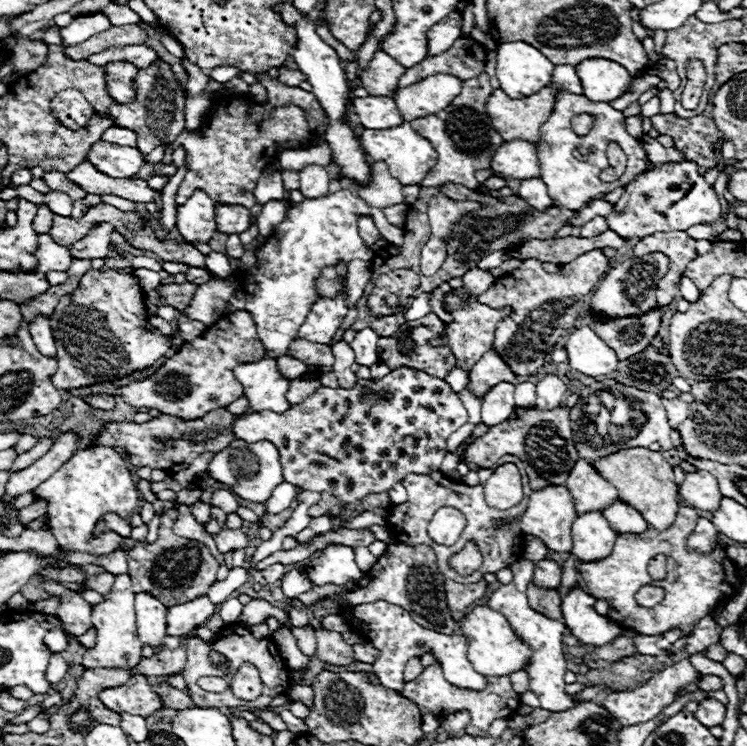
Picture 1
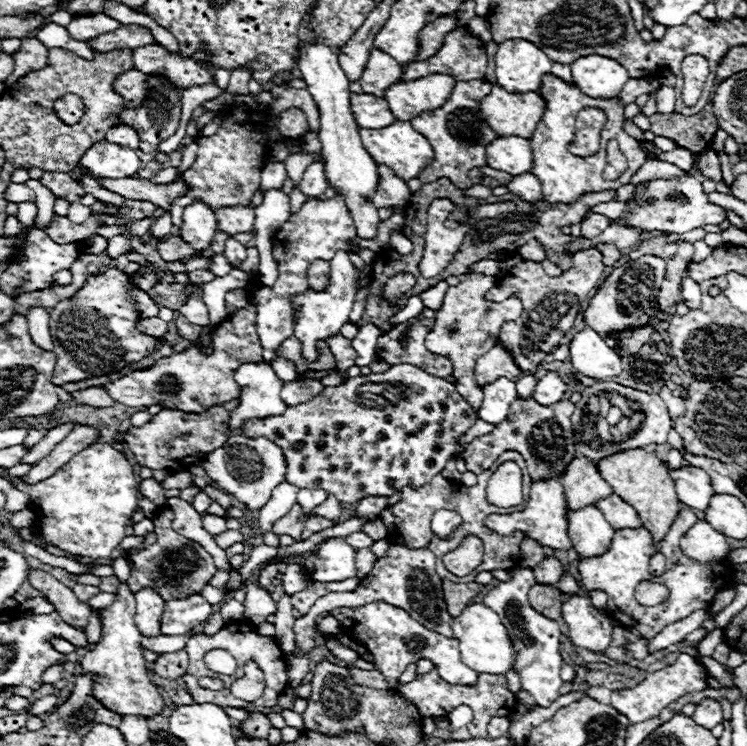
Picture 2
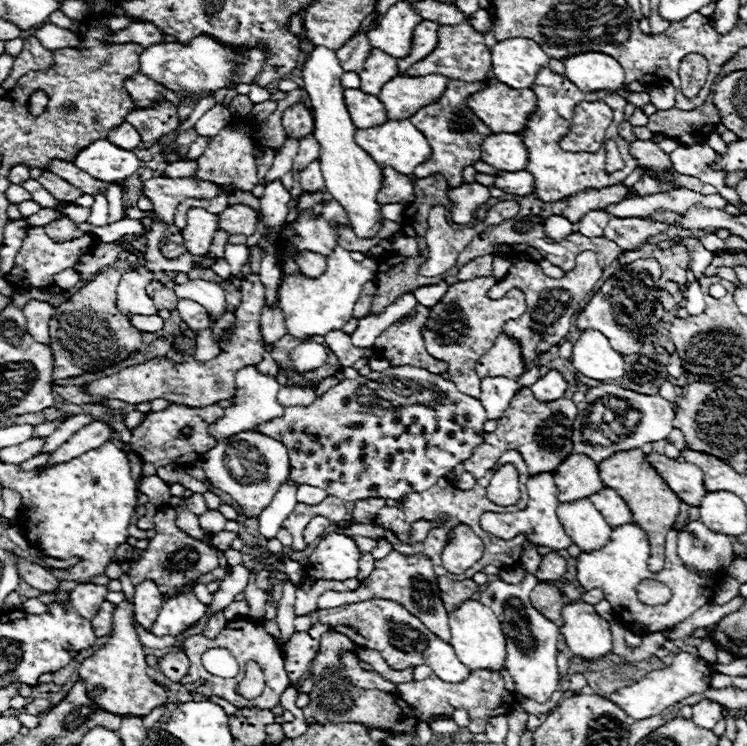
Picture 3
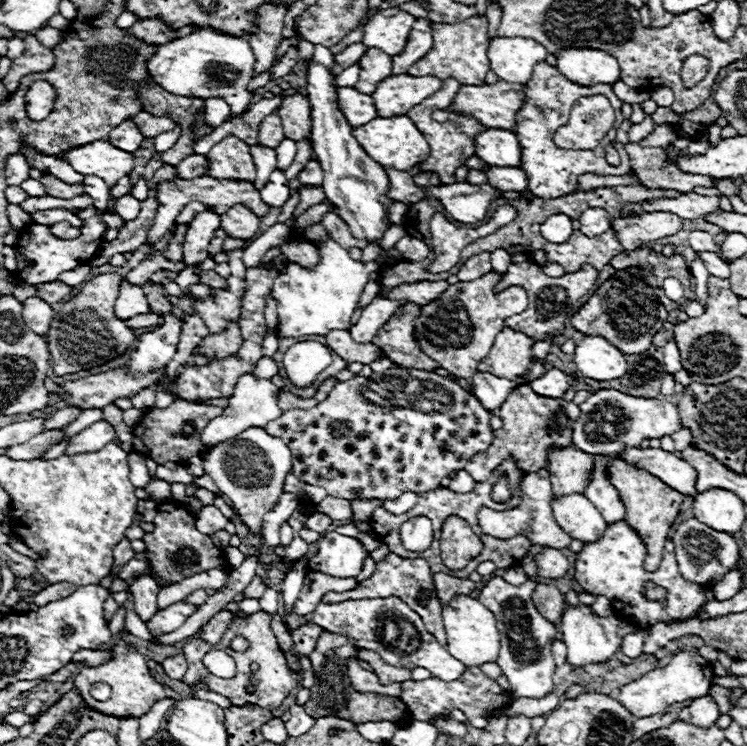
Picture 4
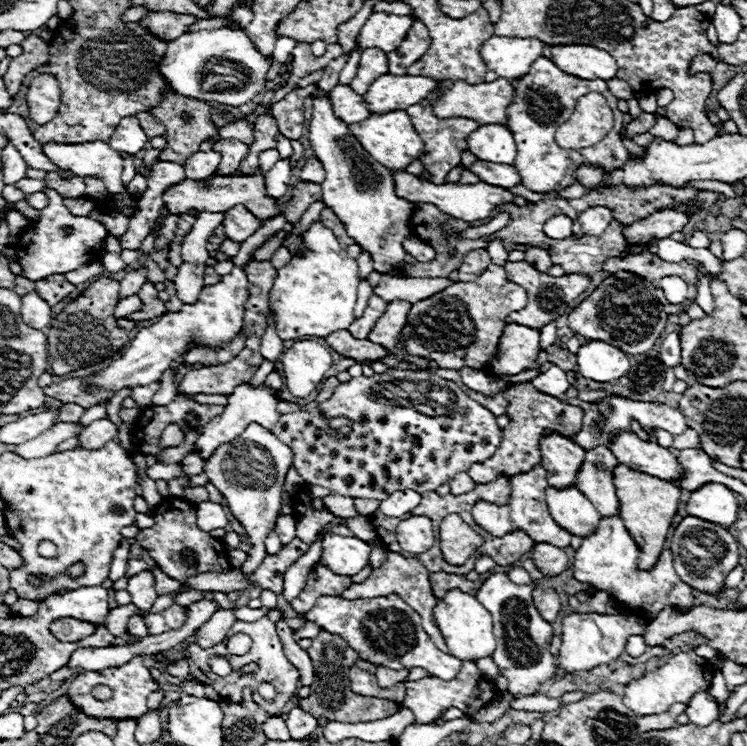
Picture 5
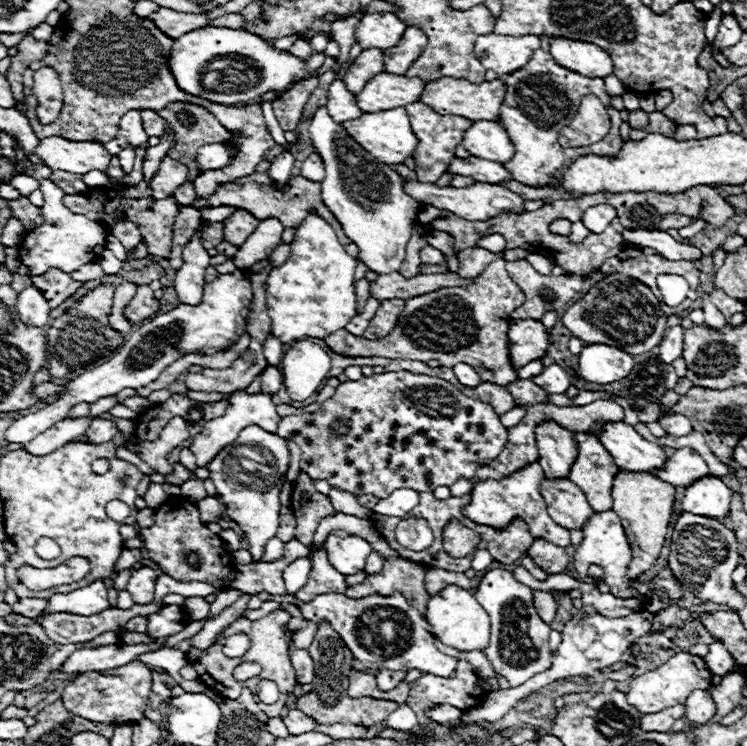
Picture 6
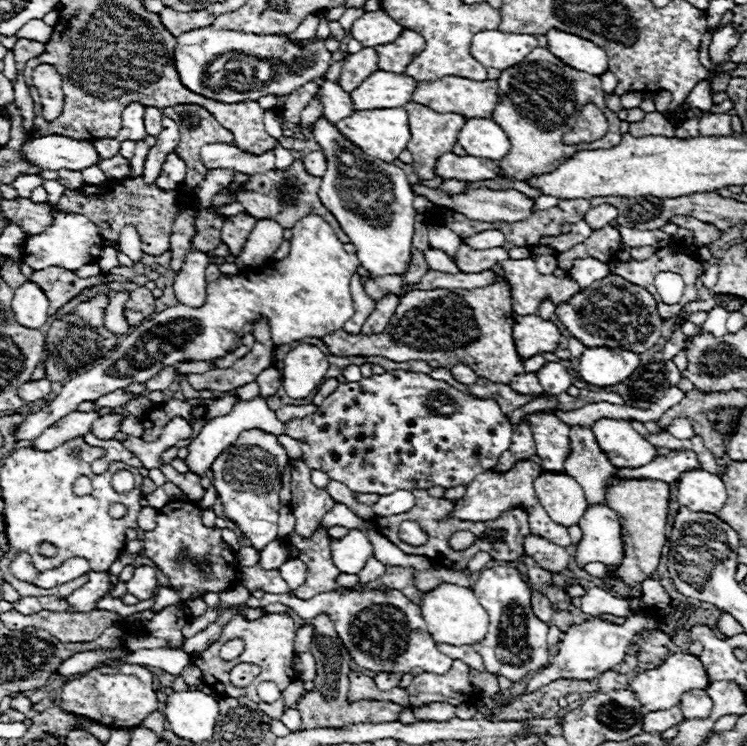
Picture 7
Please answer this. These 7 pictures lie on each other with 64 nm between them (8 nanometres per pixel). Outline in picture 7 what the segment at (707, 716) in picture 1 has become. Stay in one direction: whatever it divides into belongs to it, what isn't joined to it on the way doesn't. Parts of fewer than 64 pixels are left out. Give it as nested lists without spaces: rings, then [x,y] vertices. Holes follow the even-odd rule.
[[[692,690],[680,698],[680,708],[686,720],[698,720],[710,716],[712,700],[708,698],[706,690]]]

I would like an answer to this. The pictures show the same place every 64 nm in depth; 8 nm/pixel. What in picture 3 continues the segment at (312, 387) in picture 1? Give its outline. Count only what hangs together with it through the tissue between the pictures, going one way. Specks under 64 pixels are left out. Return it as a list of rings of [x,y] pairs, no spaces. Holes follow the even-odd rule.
[[[282,386],[278,392],[278,400],[280,404],[284,404],[284,408],[288,406],[310,406],[316,400],[316,388],[302,388],[302,386]]]

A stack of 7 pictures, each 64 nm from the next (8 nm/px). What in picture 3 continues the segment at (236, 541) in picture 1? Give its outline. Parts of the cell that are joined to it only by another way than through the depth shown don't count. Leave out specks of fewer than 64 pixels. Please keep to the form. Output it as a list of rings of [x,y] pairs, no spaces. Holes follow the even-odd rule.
[[[222,530],[222,532],[218,532],[218,534],[212,534],[210,538],[212,538],[212,544],[214,544],[216,548],[226,550],[226,548],[230,548],[230,544],[232,544],[232,540],[234,540],[236,536],[238,536],[238,534],[234,534],[234,532]]]

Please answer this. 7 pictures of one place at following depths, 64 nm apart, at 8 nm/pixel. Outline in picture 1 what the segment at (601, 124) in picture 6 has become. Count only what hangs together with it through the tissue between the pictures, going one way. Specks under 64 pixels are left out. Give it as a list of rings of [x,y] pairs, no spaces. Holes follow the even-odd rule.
[[[580,114],[572,120],[572,128],[578,136],[586,136],[594,126],[594,116],[592,114]]]

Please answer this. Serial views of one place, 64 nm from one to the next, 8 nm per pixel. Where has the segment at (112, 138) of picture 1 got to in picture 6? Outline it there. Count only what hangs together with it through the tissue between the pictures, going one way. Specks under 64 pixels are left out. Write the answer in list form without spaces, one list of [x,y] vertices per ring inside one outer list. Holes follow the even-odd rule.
[[[130,110],[122,116],[122,122],[120,122],[120,132],[114,140],[110,142],[104,142],[102,146],[106,148],[108,154],[116,156],[126,144],[132,144],[132,146],[140,146],[148,140],[148,134],[144,132],[144,126],[142,126],[142,116],[140,116],[140,110]]]

